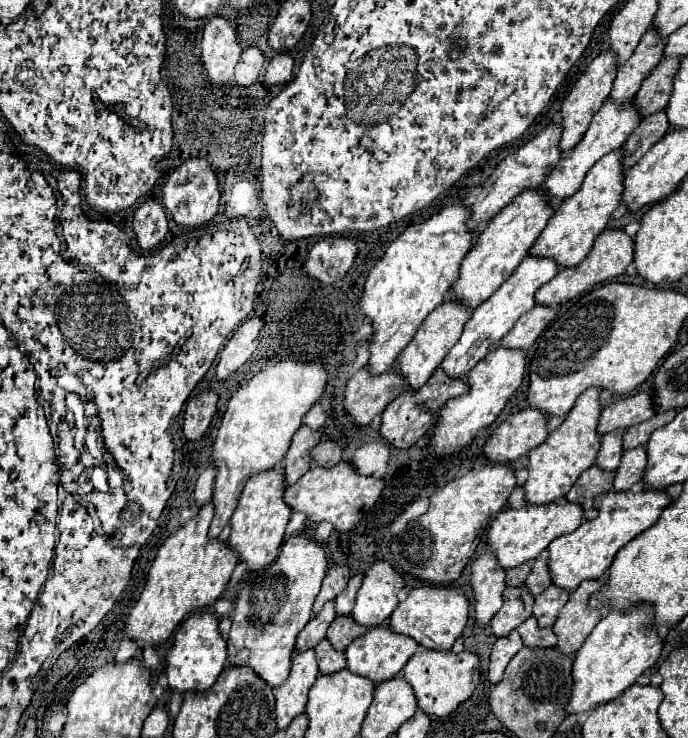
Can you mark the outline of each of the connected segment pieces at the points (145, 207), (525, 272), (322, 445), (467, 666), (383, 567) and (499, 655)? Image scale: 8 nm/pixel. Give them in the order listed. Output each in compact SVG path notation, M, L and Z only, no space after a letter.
M147 200L133 212L133 230L137 242L143 250L151 250L155 244L163 242L169 228L167 228L167 214L161 204Z
M525 256L523 262L515 268L515 272L489 296L481 306L473 310L471 320L467 320L463 334L459 342L449 350L445 360L441 362L441 368L449 378L465 378L469 370L485 358L485 354L499 344L499 340L513 328L513 324L519 320L521 314L529 312L535 306L535 292L547 284L557 274L557 266L553 260L537 260L533 256Z
M325 440L325 442L319 442L313 452L311 452L311 460L315 460L317 466L323 466L323 468L333 468L339 460L341 460L341 446L331 442L331 440Z
M425 648L417 650L403 668L403 678L411 684L417 698L417 706L427 716L445 718L463 704L479 684L479 658L471 652L429 652Z
M389 562L373 564L365 572L351 618L365 628L385 624L399 604L401 590L403 590L403 578L393 570Z
M513 630L505 638L497 638L493 650L491 650L491 662L489 662L489 682L499 684L503 670L507 668L509 660L523 648L521 636L517 636L517 630Z

